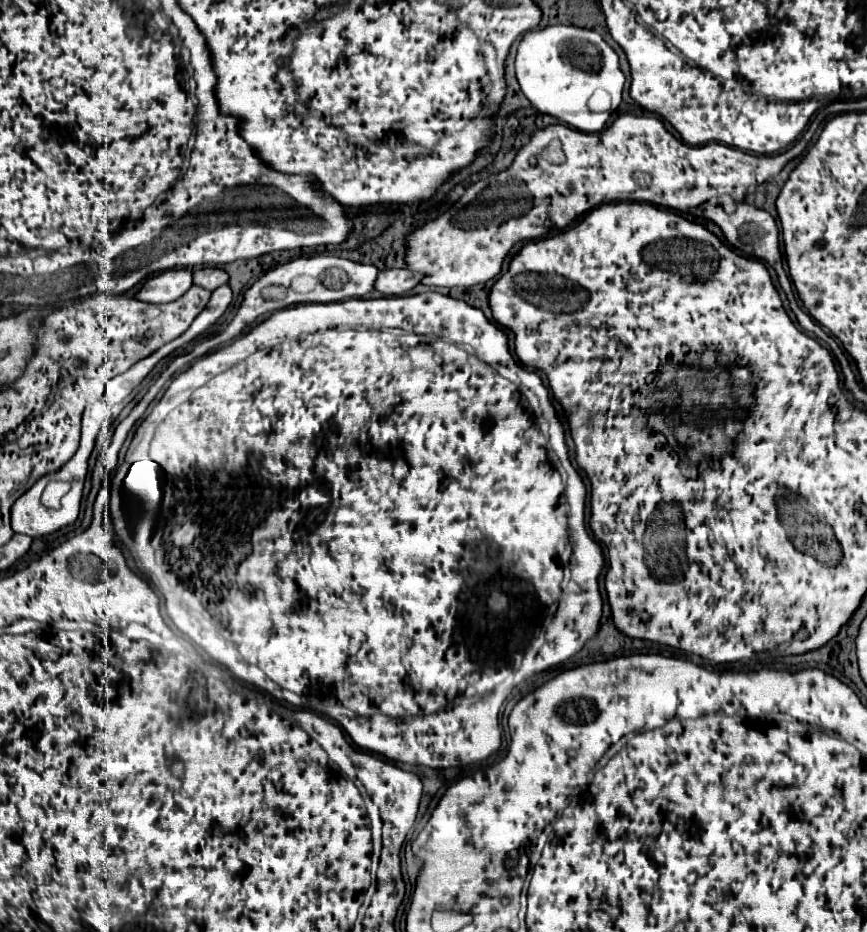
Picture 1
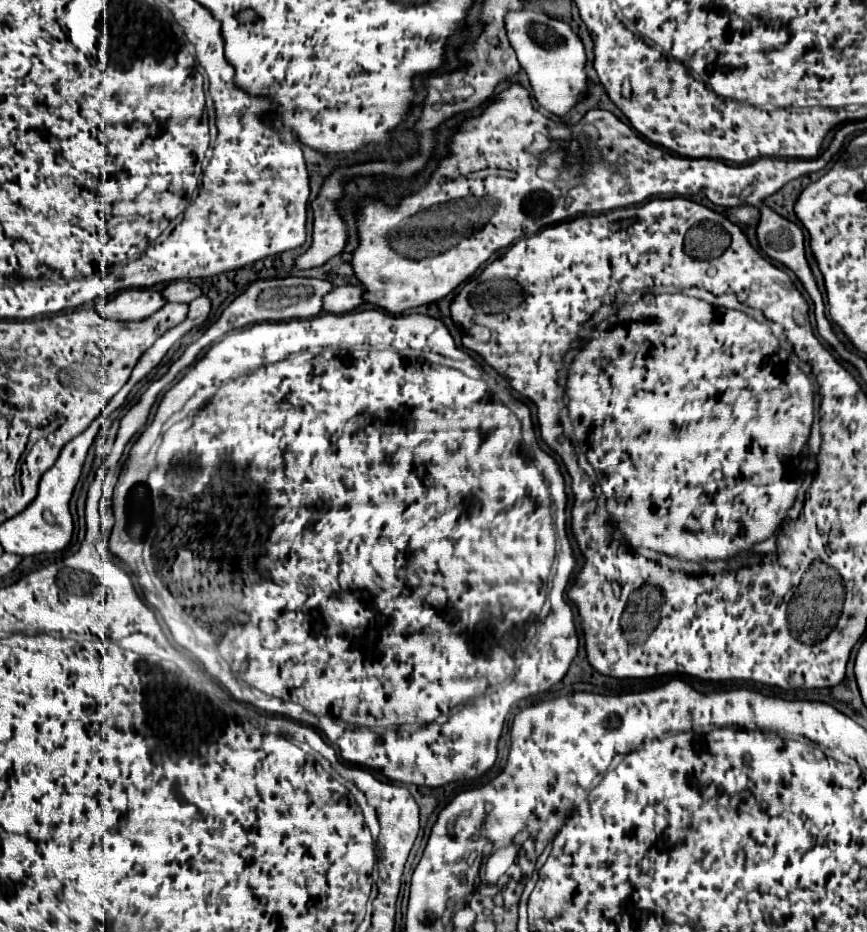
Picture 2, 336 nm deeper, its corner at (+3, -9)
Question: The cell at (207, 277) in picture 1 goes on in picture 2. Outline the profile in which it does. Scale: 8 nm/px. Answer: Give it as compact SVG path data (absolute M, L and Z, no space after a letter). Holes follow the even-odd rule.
M178 280L178 282L172 282L168 284L164 290L162 290L164 298L168 302L192 302L194 298L202 296L202 290L198 284L190 282L190 280Z

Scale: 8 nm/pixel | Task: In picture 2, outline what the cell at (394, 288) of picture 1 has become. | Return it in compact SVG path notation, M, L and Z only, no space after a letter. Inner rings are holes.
M338 286L328 296L324 296L324 312L344 314L356 310L364 302L366 300L362 286Z

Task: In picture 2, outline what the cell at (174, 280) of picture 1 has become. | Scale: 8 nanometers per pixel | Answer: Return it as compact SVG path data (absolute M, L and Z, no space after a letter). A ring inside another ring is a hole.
M134 288L120 292L112 300L100 302L96 308L108 320L144 320L166 304L164 296L154 288Z

